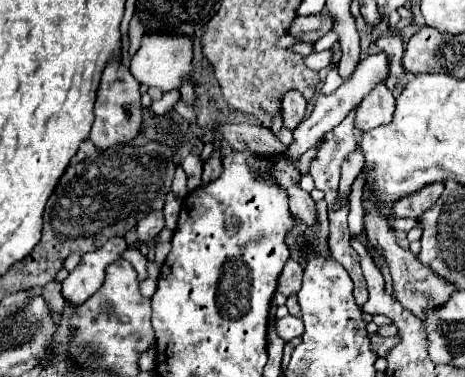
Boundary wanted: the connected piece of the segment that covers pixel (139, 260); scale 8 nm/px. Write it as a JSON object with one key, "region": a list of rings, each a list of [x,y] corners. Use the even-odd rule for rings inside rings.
{"region":[[[127,248],[121,255],[121,258],[129,261],[137,271],[139,283],[148,277],[146,265],[147,258],[141,254],[139,249]]]}

